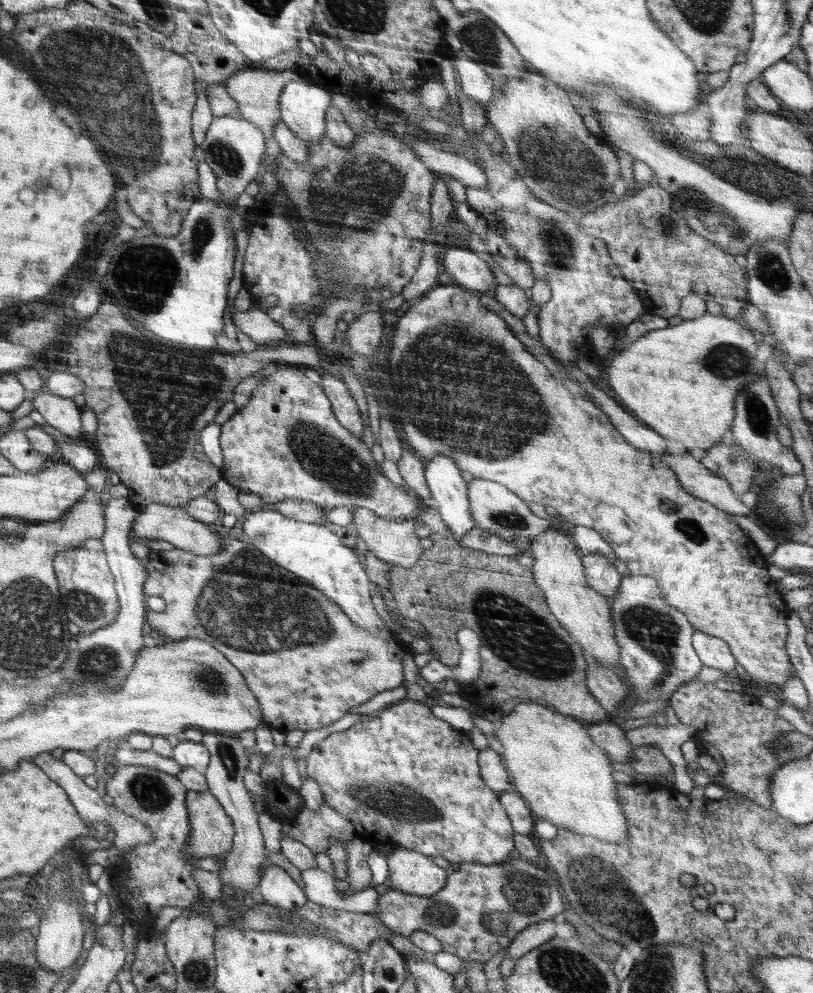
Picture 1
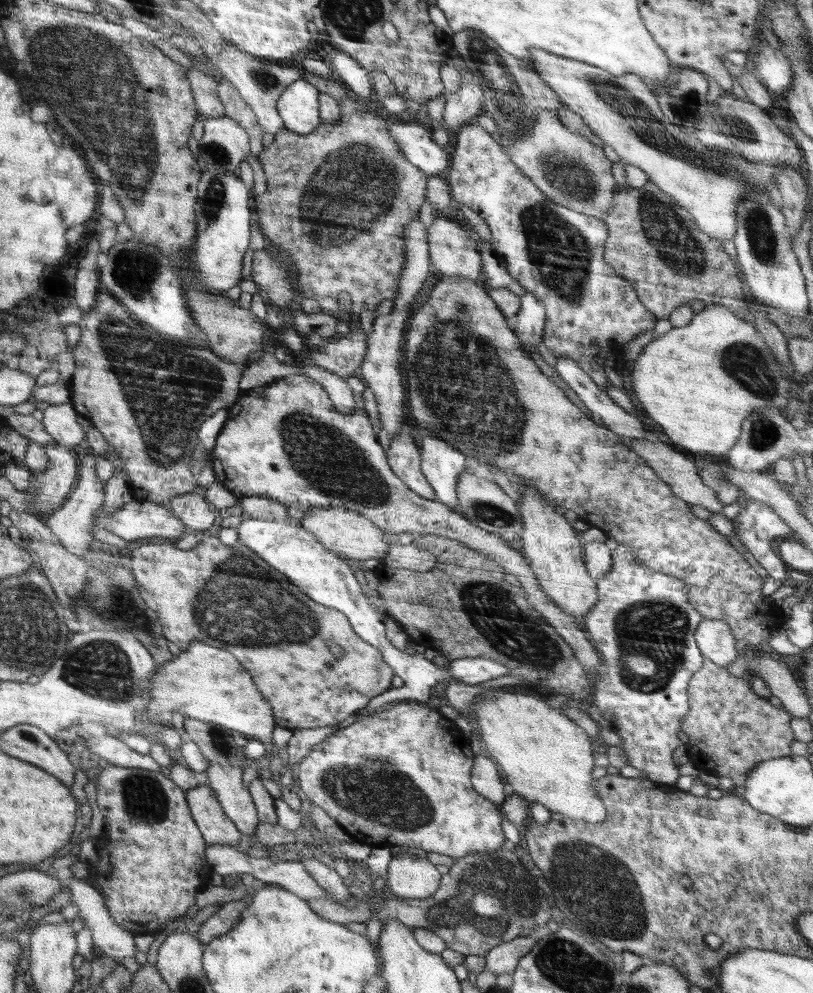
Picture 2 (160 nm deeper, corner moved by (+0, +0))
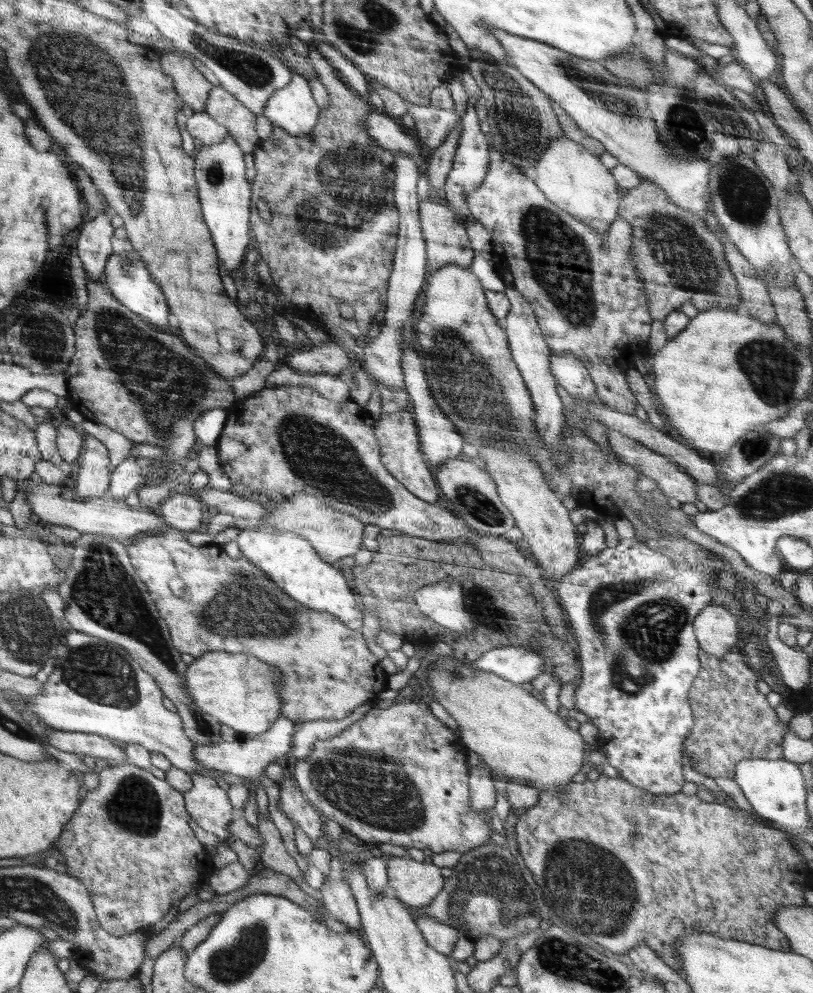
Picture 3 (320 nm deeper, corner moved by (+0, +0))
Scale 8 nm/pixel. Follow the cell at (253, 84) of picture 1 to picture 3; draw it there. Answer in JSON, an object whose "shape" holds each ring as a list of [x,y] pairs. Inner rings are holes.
{"shape":[[[223,87],[213,88],[205,112],[220,126],[228,128],[229,136],[244,152],[254,153],[260,142],[255,130],[257,116],[243,106],[236,96]]]}

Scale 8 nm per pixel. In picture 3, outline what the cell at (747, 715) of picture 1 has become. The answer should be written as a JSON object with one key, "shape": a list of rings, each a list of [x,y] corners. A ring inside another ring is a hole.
{"shape":[[[739,649],[717,657],[698,651],[700,670],[688,693],[688,703],[693,713],[693,729],[686,737],[684,752],[686,761],[700,774],[715,779],[733,778],[737,762],[761,758],[783,758],[783,734],[788,726],[780,723],[775,710],[756,689],[758,672],[747,665],[746,656]]]}

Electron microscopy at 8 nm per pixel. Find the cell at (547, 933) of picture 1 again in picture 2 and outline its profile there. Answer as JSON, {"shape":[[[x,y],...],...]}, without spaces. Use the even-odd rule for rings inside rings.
{"shape":[[[547,925],[535,930],[528,936],[514,938],[499,944],[485,954],[485,970],[492,974],[512,974],[520,959],[543,937],[550,933]]]}

